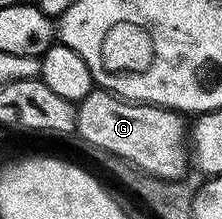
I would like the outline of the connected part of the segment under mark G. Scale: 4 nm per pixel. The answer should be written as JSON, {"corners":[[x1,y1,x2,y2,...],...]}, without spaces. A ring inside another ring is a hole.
{"corners":[[92,88,89,96,85,96,77,104,77,124,75,129,78,137,83,137,91,146,104,150,104,155,121,158,131,163,138,170,152,174,158,178,179,180,189,168,189,126,185,124,184,115,177,110,164,106,151,106,148,102,128,102,125,98,111,93,110,90]]}

